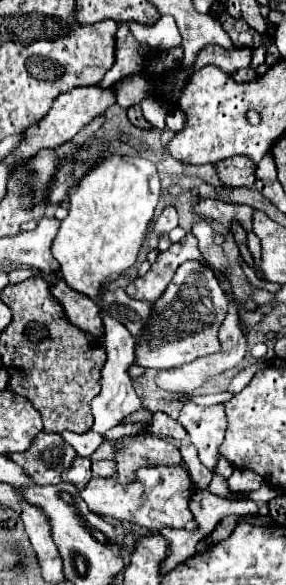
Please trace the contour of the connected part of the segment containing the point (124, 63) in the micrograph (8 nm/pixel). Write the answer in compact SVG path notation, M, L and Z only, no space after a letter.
M118 23L118 33L116 33L116 63L114 67L104 75L100 81L100 87L108 87L116 79L122 79L130 73L138 73L142 65L140 57L140 45L130 33L128 23Z

